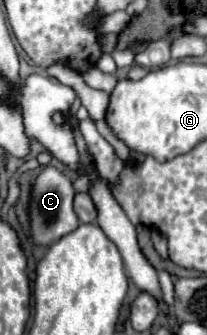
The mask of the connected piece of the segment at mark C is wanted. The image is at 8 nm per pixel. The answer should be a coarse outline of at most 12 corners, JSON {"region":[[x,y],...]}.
{"region":[[46,166],[30,188],[30,238],[50,246],[80,226],[72,180]]}

